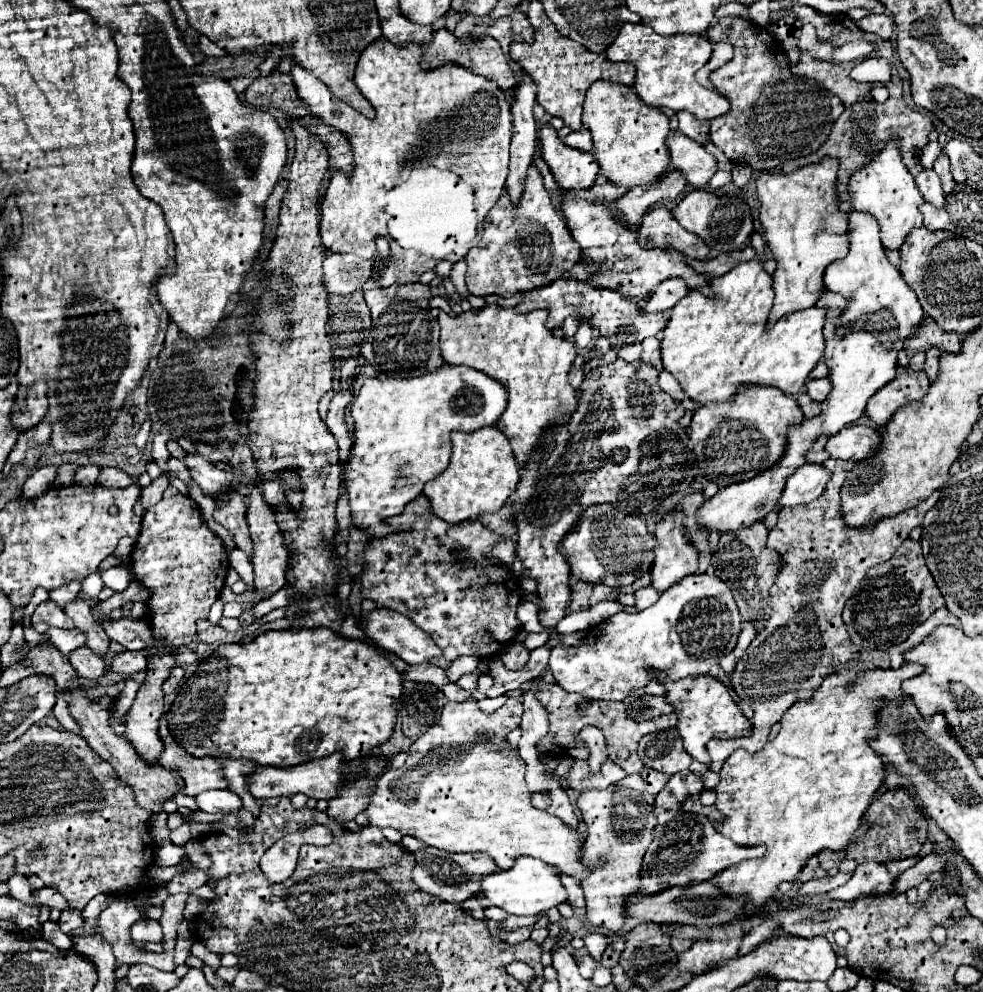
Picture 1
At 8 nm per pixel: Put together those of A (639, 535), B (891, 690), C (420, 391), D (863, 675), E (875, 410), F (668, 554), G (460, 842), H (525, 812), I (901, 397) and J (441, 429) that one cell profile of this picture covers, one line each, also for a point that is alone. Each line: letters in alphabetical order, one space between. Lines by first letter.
A
B D
C J
E I
F
G H

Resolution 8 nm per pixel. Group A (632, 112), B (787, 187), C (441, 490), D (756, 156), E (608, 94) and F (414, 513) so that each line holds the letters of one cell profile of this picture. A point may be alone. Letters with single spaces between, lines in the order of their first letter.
A E
B
C
D
F

